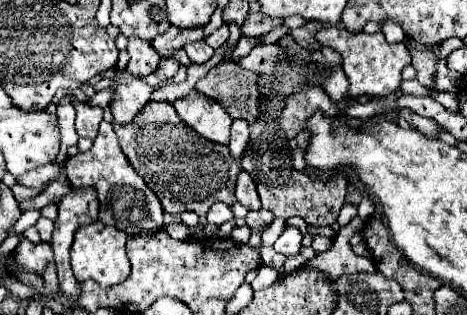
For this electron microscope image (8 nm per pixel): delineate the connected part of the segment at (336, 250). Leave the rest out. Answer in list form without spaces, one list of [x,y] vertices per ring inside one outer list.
[[[355,216],[347,226],[343,226],[337,234],[337,240],[333,240],[331,248],[323,254],[317,254],[313,260],[307,262],[309,268],[321,270],[327,274],[331,280],[337,280],[345,274],[355,274],[355,272],[375,272],[375,262],[367,256],[357,256],[351,250],[349,238],[363,228],[363,220]]]

